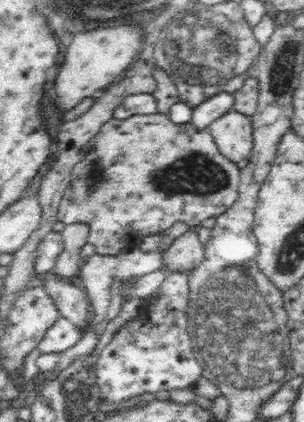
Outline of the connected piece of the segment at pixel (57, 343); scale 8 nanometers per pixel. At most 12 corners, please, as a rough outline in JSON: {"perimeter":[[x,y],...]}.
{"perimeter":[[60,317],[48,328],[37,347],[63,352],[76,345],[92,325],[80,333]]}

